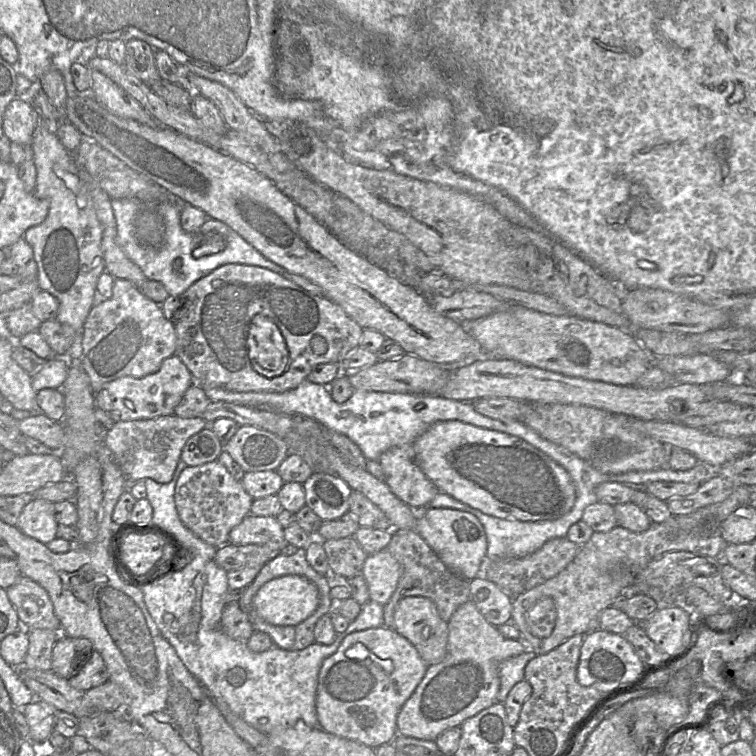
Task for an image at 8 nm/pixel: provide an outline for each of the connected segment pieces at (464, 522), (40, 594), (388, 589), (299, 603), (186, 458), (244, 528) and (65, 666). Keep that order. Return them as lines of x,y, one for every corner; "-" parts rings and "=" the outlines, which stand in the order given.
427,507
418,512
415,530
454,574
470,581
482,573
486,564
487,538
483,525
474,515
451,508
=
21,575
7,590
7,596
14,606
20,625
27,632
34,629
50,629
61,632
60,622
55,615
47,591
37,582
=
387,550
371,554
362,569
370,593
370,601
384,606
395,592
402,568
399,562
=
286,575
264,584
253,599
254,609
265,622
277,626
297,626
311,616
319,605
319,591
306,577
=
207,426
186,441
180,460
189,467
199,466
217,460
222,451
223,445
=
247,515
229,533
229,543
235,545
256,544
282,551
289,543
284,537
284,528
272,516
=
61,633
52,649
51,670
58,676
70,680
75,658
80,664
92,650
93,645
90,640
69,637

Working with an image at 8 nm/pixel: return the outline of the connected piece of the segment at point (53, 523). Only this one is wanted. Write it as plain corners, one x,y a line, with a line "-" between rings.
31,496
16,527
25,535
46,545
57,537
58,523
54,517
54,503

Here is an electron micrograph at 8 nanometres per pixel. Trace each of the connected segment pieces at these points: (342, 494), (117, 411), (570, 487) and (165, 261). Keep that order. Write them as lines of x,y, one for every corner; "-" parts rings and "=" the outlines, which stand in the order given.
314,473
302,485
305,505
324,522
335,520
349,511
352,489
335,474
=
175,354
165,359
160,369
142,378
123,376
105,383
96,391
96,406
107,413
114,422
148,420
160,416
174,415
186,390
193,384
187,367
=
457,420
432,425
414,442
416,460
426,477
446,493
484,514
524,522
552,521
567,514
576,501
576,489
568,472
548,455
524,440
=
168,193
158,197
111,199
111,203
117,226
118,246
147,279
161,283
169,295
180,297
196,281
227,264
252,265
289,276
290,272
266,259
235,231
224,236
225,247
220,252
194,258
193,251
205,235
183,230
182,204

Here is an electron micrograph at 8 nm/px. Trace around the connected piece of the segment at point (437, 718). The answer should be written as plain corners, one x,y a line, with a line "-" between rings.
471,600
462,604
448,622
449,636
447,656
439,664
429,666
422,681
401,708
397,716
397,733
405,737
436,741
445,730
461,726
462,723
497,703
500,688
498,668
504,660
528,651
527,645
520,640
505,638
497,627
486,621

